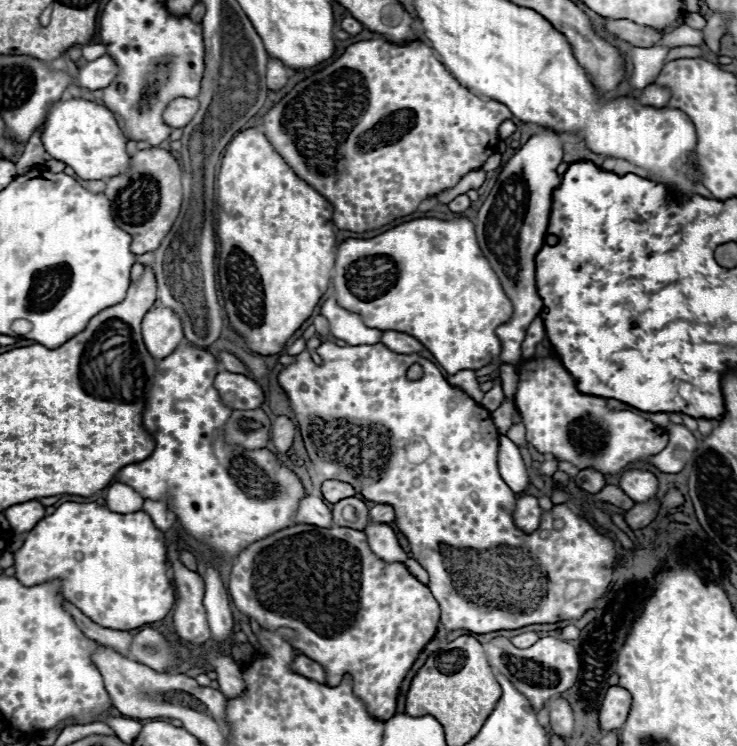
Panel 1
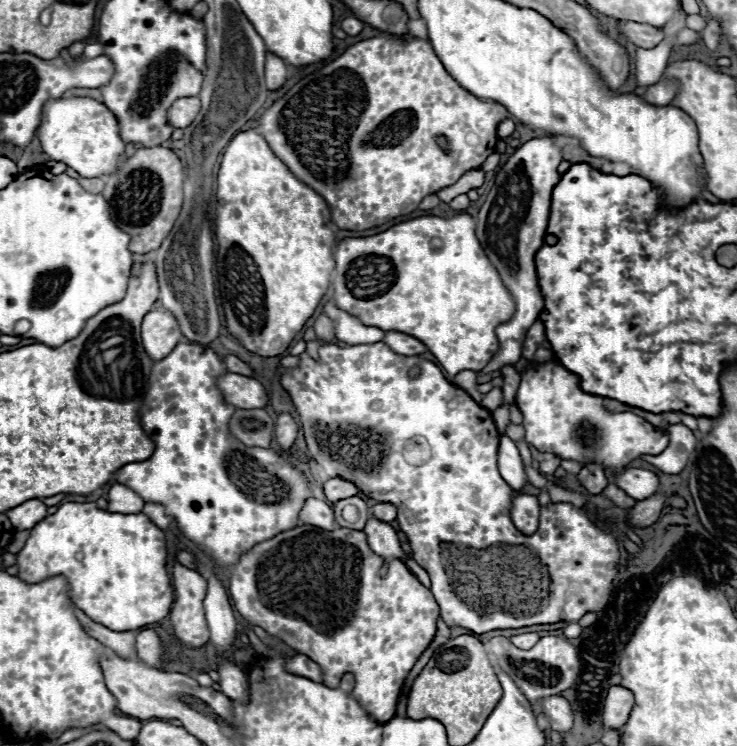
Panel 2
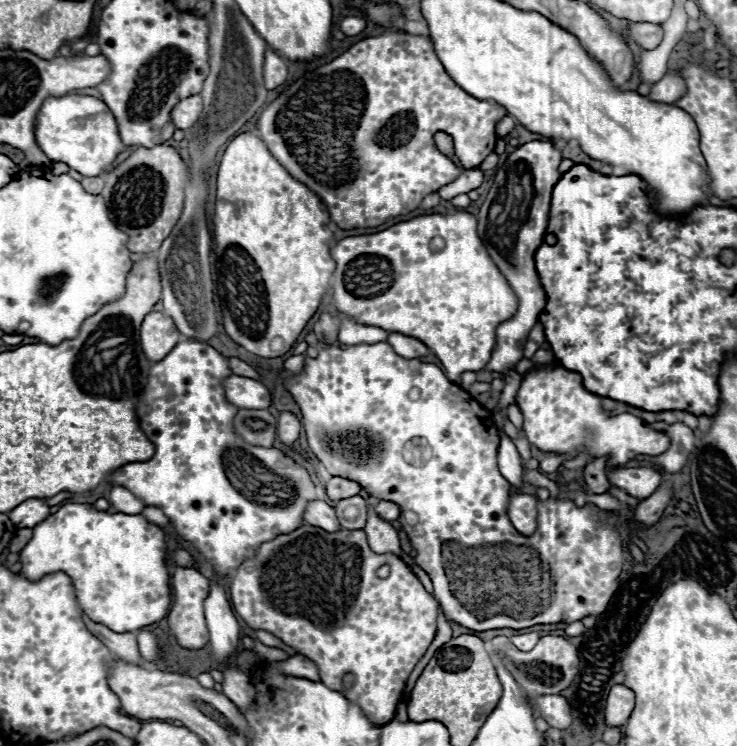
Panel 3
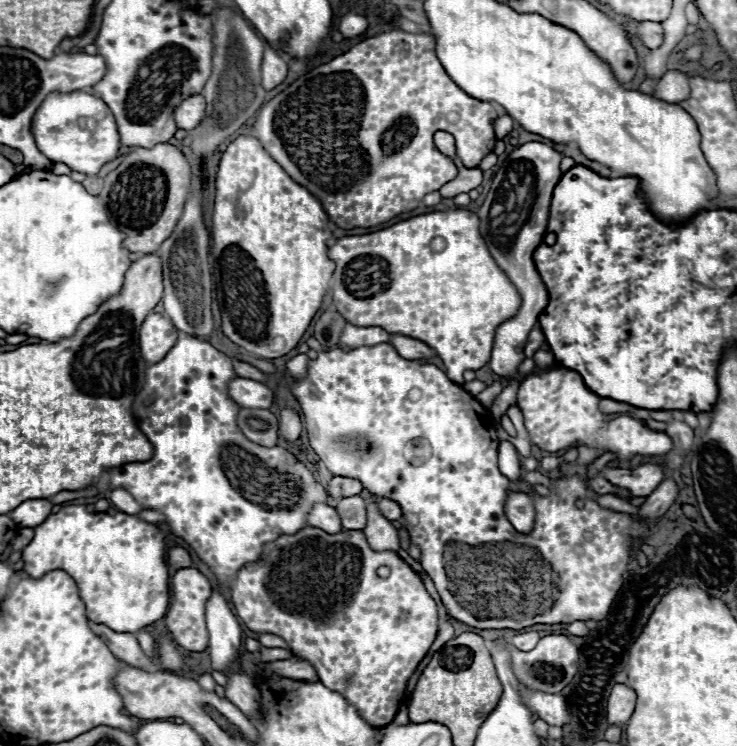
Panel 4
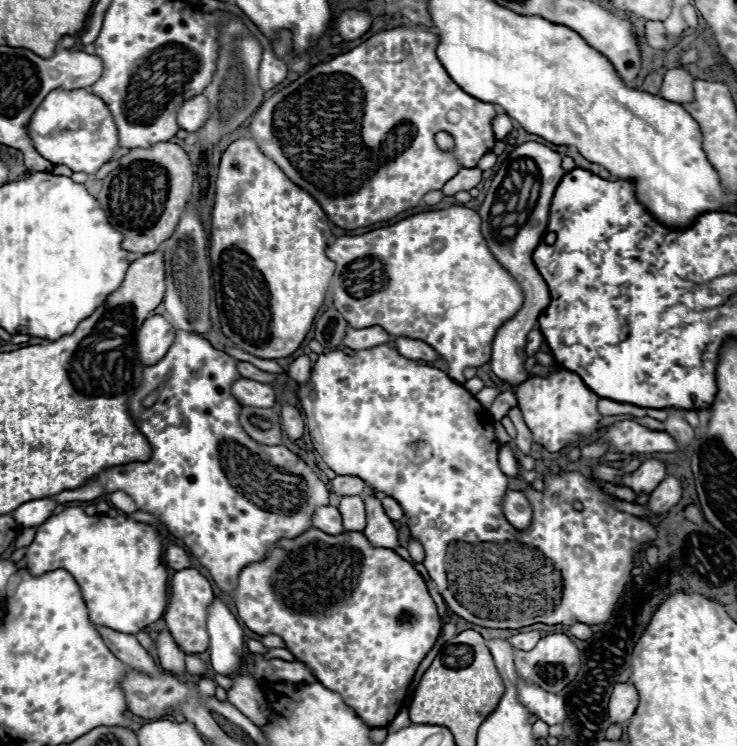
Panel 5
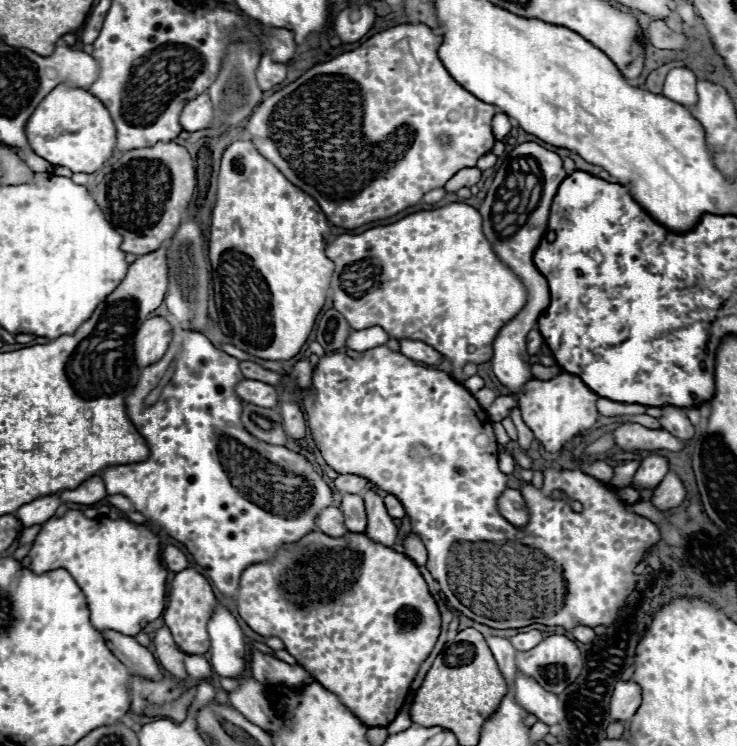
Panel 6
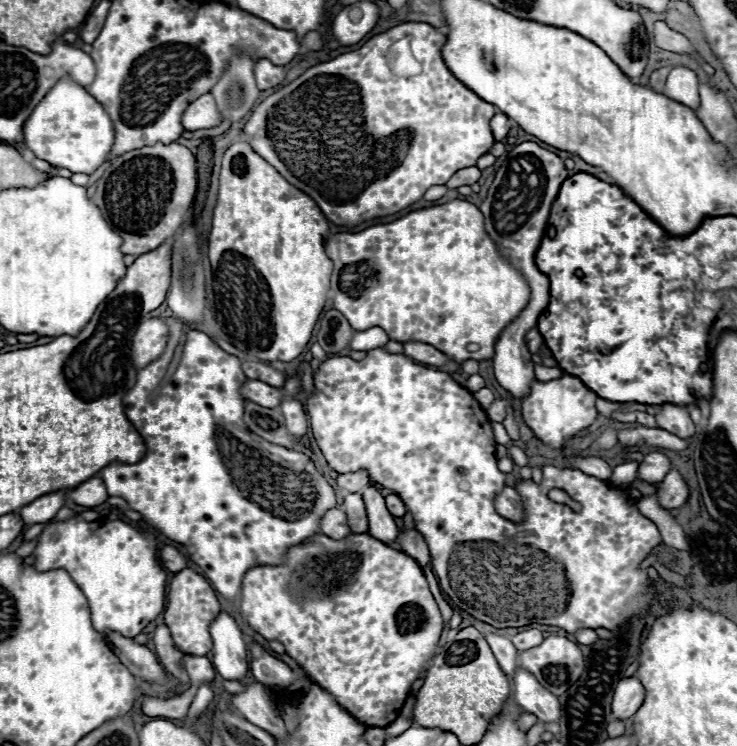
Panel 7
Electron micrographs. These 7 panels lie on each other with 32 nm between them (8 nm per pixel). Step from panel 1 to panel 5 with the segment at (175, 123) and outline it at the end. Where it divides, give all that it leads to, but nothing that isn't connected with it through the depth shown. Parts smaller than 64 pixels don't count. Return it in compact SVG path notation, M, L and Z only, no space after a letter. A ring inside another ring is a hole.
M200 94L200 96L194 96L190 100L186 100L180 110L178 110L178 126L188 130L188 132L194 132L198 130L206 120L208 120L210 112L208 112L208 100Z

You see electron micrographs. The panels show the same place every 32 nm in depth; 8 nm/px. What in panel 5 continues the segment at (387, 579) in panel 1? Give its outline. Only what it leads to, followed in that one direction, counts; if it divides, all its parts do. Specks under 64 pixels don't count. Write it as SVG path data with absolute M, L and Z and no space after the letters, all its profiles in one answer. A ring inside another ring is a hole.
M308 528L296 538L282 538L264 560L242 568L232 598L238 616L252 632L282 636L288 650L314 670L318 682L338 692L372 728L390 724L390 704L394 720L418 664L440 634L440 616L420 572L394 550L372 548L362 532L332 536Z

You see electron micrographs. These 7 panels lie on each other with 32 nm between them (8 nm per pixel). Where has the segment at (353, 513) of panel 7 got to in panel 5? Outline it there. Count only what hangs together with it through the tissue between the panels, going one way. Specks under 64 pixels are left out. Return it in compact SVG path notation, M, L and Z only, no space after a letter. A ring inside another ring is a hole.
M344 496L338 504L338 510L342 514L344 530L362 532L366 526L366 512L364 512L364 500L360 496Z

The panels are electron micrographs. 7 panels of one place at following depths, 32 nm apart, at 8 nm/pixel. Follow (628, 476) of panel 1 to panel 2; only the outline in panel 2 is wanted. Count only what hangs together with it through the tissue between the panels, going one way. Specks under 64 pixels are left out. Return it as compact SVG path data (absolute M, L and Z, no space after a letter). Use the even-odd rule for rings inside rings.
M630 468L614 474L614 482L634 500L646 500L658 490L658 476L650 470Z

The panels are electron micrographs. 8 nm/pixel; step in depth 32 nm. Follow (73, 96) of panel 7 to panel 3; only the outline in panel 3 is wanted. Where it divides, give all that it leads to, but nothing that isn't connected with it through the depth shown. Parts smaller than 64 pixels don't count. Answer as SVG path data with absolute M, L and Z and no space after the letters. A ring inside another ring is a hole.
M78 94L60 98L50 96L44 100L38 112L36 140L40 150L52 162L64 162L86 178L100 176L104 170L110 170L124 150L124 144L118 136L116 118L108 110L108 106L92 96Z

